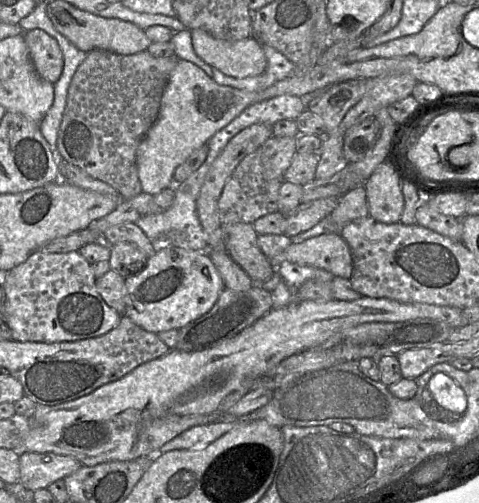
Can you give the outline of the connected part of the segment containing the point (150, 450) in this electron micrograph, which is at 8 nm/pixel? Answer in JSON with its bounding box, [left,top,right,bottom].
[20,297,462,466]

